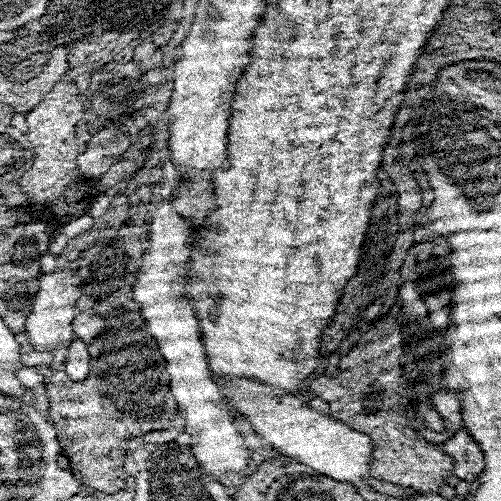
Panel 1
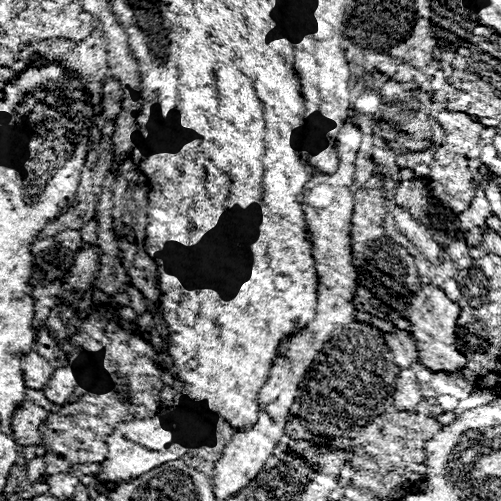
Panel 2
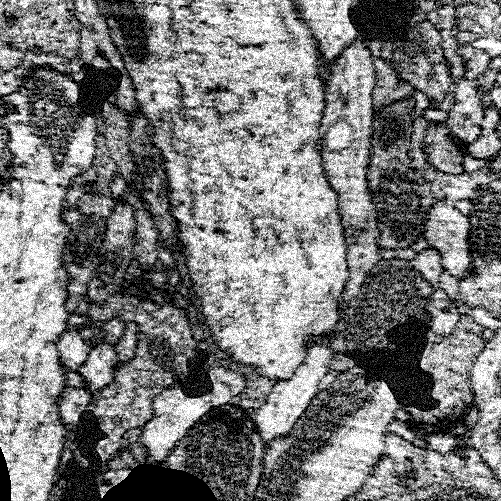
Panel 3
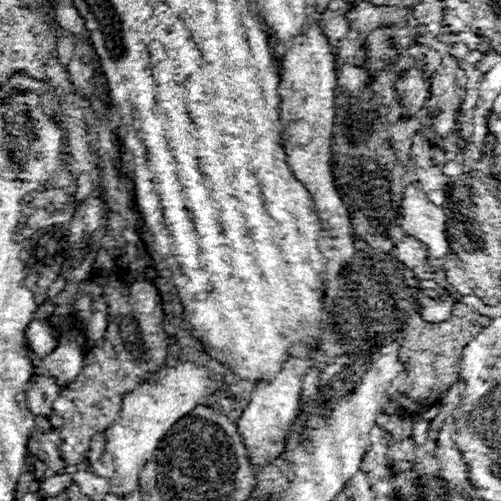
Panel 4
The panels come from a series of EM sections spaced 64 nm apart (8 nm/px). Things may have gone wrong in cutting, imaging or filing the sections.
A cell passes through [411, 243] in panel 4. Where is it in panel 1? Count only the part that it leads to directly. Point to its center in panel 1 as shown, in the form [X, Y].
[86, 327]

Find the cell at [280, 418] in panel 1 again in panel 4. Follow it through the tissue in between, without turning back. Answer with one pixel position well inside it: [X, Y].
[145, 416]

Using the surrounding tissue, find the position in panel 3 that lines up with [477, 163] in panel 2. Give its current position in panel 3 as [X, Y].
[492, 96]

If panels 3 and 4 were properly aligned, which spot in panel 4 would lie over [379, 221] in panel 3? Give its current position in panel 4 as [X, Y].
[351, 216]

